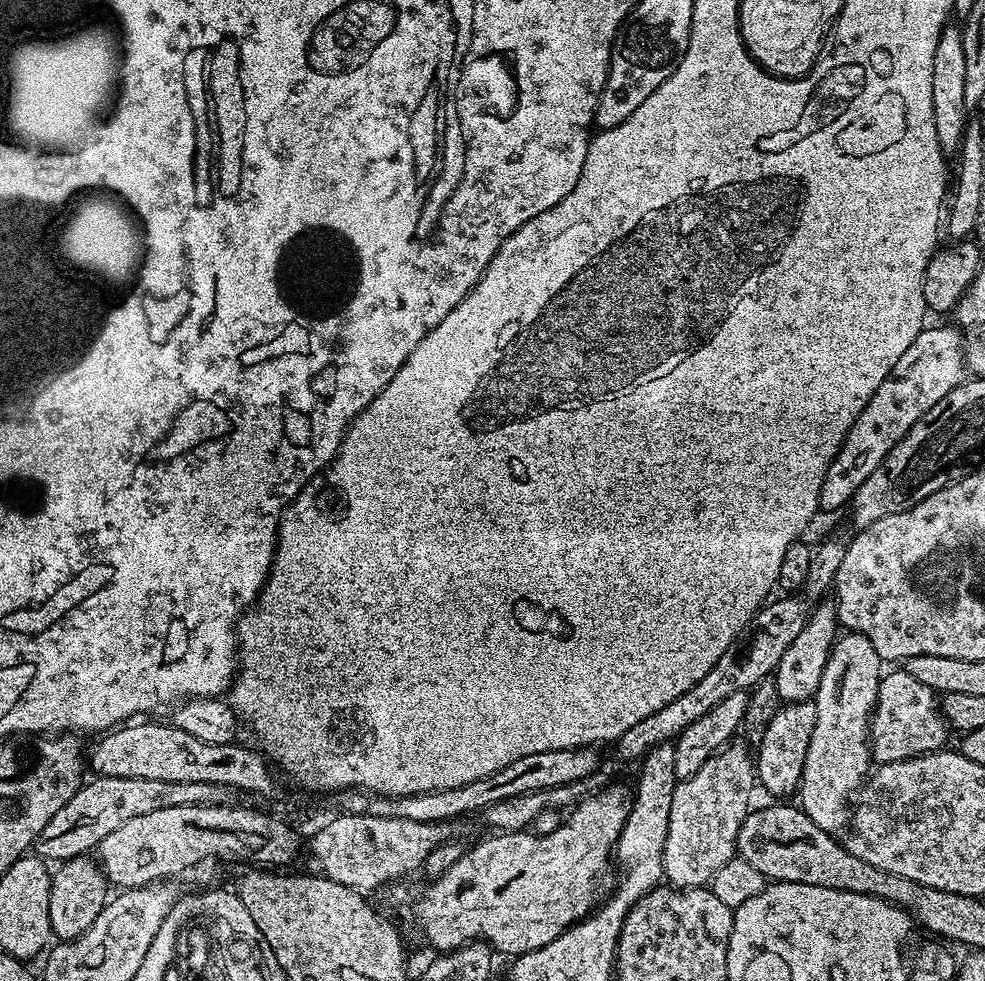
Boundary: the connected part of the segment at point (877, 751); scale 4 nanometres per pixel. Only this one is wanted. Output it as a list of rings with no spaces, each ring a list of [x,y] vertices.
[[[897,670],[880,677],[877,702],[872,710],[870,727],[871,759],[877,765],[894,764],[938,752],[945,747],[950,728],[938,707],[937,693],[931,692],[910,673]]]

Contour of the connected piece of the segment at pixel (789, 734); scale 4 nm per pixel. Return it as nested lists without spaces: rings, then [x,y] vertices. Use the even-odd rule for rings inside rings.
[[[812,702],[785,703],[770,720],[762,742],[754,752],[754,767],[759,787],[764,787],[772,798],[788,798],[797,791],[802,778],[803,762],[813,733],[815,706]]]

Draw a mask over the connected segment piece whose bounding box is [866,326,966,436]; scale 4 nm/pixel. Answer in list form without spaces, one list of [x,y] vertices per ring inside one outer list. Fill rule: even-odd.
[[[951,327],[921,328],[918,338],[910,342],[906,354],[902,354],[902,358],[894,362],[888,378],[882,382],[882,386],[878,386],[878,390],[874,390],[870,402],[866,402],[866,406],[872,404],[872,412],[886,416],[888,420],[890,416],[894,416],[894,406],[898,406],[898,424],[900,424],[898,434],[905,436],[906,426],[914,426],[914,422],[918,422],[918,414],[922,414],[926,406],[934,406],[942,402],[942,398],[946,398],[950,390],[963,384],[966,379],[964,336],[959,327]],[[896,386],[904,386],[904,392],[898,394]],[[894,392],[896,392],[896,402],[894,402]]]

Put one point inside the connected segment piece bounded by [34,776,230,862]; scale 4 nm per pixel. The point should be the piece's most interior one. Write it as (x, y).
(100, 806)

